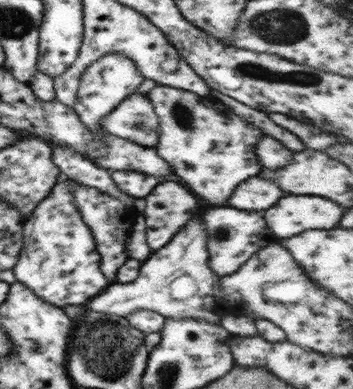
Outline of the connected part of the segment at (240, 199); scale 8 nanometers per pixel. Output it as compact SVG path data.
M250 177L236 187L232 197L228 199L228 205L242 211L262 211L276 205L280 197L284 197L284 193L272 181L266 181L262 177Z

